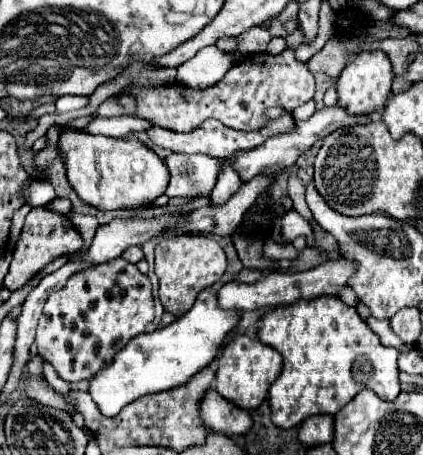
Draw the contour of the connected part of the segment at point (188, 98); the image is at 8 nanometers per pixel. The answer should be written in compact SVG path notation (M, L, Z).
M286 48L278 56L246 56L242 62L232 66L218 84L206 90L192 90L188 86L172 84L158 88L132 88L132 92L138 96L138 118L174 132L190 132L208 118L216 118L228 128L248 132L260 130L268 122L264 112L272 106L292 112L294 108L306 104L314 96L314 74L306 68L306 62L300 62L294 56L294 48Z

